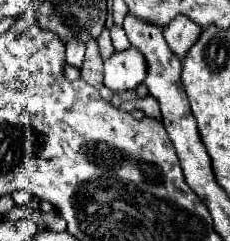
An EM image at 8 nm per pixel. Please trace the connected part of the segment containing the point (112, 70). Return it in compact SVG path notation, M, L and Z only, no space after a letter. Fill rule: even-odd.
M129 48L125 52L115 52L109 60L105 60L105 86L119 90L133 90L143 84L147 78L147 62L145 56Z

